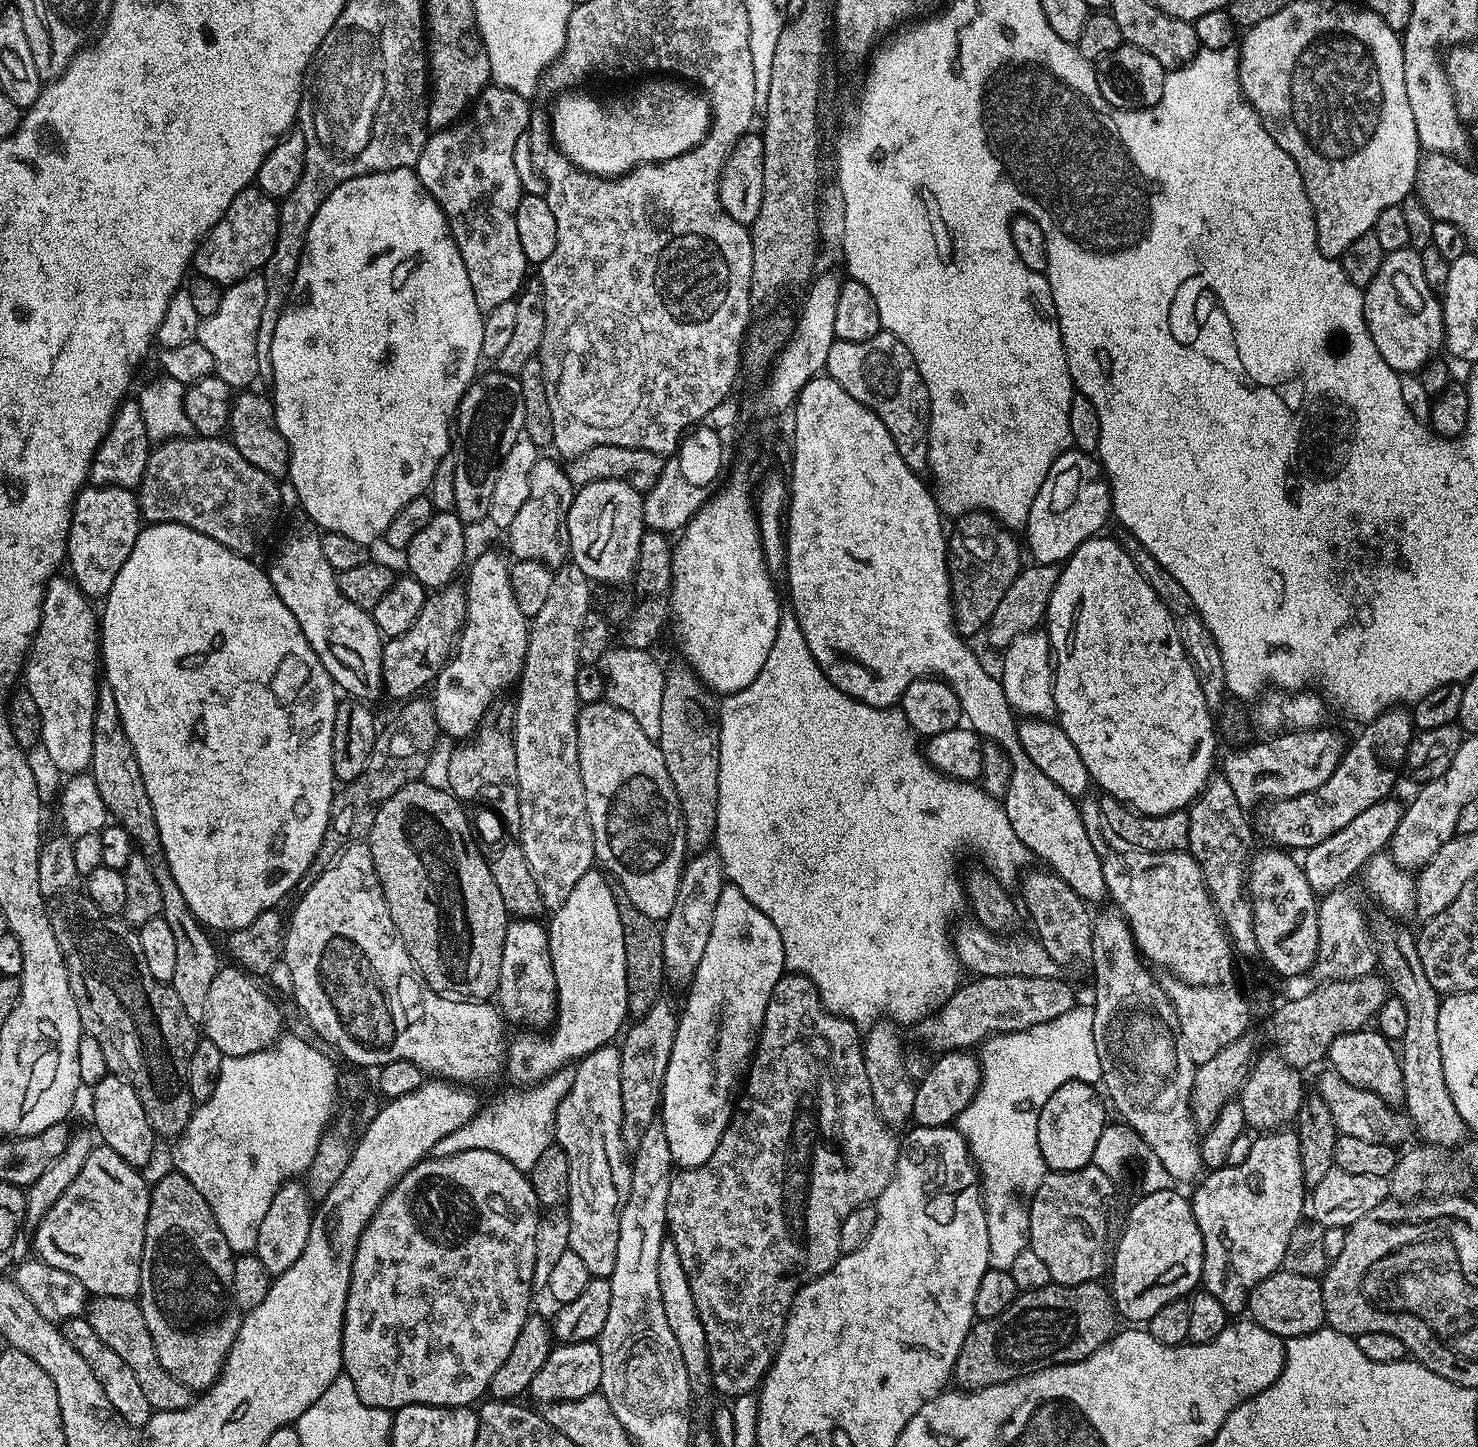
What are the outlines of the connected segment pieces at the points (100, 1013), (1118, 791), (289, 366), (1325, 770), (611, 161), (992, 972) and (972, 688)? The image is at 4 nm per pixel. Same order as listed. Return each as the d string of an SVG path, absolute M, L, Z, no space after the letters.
M72 894L57 904L60 905L50 912L54 938L58 938L58 946L64 955L66 974L74 1002L78 1006L81 1029L87 1035L98 1038L106 1053L109 1073L120 1076L130 1082L130 1086L134 1086L138 1102L142 1102L142 1110L146 1110L150 1126L157 1137L181 1136L190 1122L194 1107L186 1068L198 1039L197 1021L186 1014L172 985L158 982L158 978L150 974L135 927L129 926L120 916L104 916L102 910L98 910L98 906L90 902L87 894Z
M1097 534L1092 539L1082 542L1078 550L1064 561L1060 568L1060 577L1054 586L1054 594L1048 603L1046 631L1054 653L1055 676L1053 678L1055 719L1061 730L1074 742L1078 754L1082 754L1082 762L1086 762L1086 770L1092 775L1092 784L1102 791L1109 792L1116 800L1137 808L1137 813L1146 816L1161 816L1187 809L1195 800L1196 795L1204 789L1206 782L1214 775L1212 759L1216 756L1216 740L1218 732L1214 727L1214 712L1209 708L1202 694L1202 686L1198 686L1198 674L1194 674L1194 666L1188 661L1186 650L1180 641L1174 618L1170 610L1154 594L1150 582L1138 570L1132 561L1127 547L1116 540L1107 540L1107 535Z
M395 168L385 172L371 172L368 176L342 182L342 186L338 186L326 198L326 202L322 202L322 206L318 206L318 214L314 214L314 222L310 222L310 230L306 234L304 250L292 283L292 294L284 306L284 313L278 318L278 326L274 326L270 342L270 399L276 407L278 430L282 430L282 438L286 438L290 450L287 479L292 480L292 488L305 514L313 520L311 523L317 529L346 534L346 538L354 538L354 542L372 546L375 540L379 541L383 537L394 514L398 514L398 510L402 510L410 498L425 495L438 462L449 455L456 409L478 375L476 367L482 364L480 351L484 313L478 302L474 302L474 290L470 290L470 274L466 274L466 266L452 237L446 214L422 186L413 169Z
M1328 727L1289 730L1261 739L1264 740L1261 744L1249 743L1239 750L1232 750L1224 760L1222 775L1230 782L1241 806L1252 810L1261 802L1285 800L1318 790L1318 786L1334 774L1346 751L1346 740Z
M652 78L636 92L636 97L628 96L617 103L612 100L599 100L596 96L587 96L584 90L568 90L555 97L556 105L550 115L550 135L552 143L560 149L575 167L591 176L615 178L633 172L639 164L660 164L663 160L678 158L706 138L712 127L712 105L707 96L691 83L676 78Z
M978 922L955 925L950 939L956 956L965 969L968 968L977 977L982 976L1025 976L1026 978L1050 978L1060 976L1061 965L1046 954L1046 946L1042 946L1035 935L997 934L984 928Z
M971 647L964 652L964 660L970 660L968 668L964 668L964 684L955 684L953 690L964 692L964 697L960 700L960 710L972 731L978 733L985 741L995 742L1010 758L1012 773L1002 803L1006 810L1006 818L1010 818L1010 826L1014 826L1014 834L1018 834L1018 838L1027 846L1028 851L1037 861L1045 860L1048 863L1045 865L1057 876L1060 876L1062 882L1066 882L1066 886L1070 886L1070 890L1074 890L1074 894L1078 894L1089 905L1099 905L1101 903L1099 900L1108 896L1108 887L1102 878L1102 866L1098 854L1094 854L1094 846L1090 846L1086 826L1082 826L1079 803L1062 790L1058 790L1058 786L1054 786L1054 782L1050 782L1050 778L1046 778L1046 774L1042 774L1042 770L1038 770L1038 766L1034 766L1034 762L1030 762L1030 758L1026 758L1026 750L1022 750L1018 738L1018 716L1007 702L1001 681L995 675L992 677L984 669L981 657Z

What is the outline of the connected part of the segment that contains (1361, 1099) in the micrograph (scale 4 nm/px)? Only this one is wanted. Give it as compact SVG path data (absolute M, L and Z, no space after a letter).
M1325 1070L1321 1074L1318 1095L1330 1110L1339 1135L1362 1138L1366 1142L1382 1142L1400 1146L1400 1143L1407 1138L1408 1132L1410 1136L1413 1131L1412 1121L1403 1111L1395 1112L1392 1109L1395 1107L1389 1101L1382 1099L1381 1096L1370 1090L1350 1086L1350 1082L1346 1082L1346 1078L1342 1078L1334 1071Z

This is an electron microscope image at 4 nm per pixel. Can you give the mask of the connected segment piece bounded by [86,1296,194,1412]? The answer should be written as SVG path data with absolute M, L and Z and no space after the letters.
M97 1296L87 1305L86 1319L94 1326L94 1334L134 1370L134 1378L138 1378L138 1387L146 1394L146 1402L157 1412L182 1410L193 1402L192 1389L182 1386L178 1378L166 1374L166 1370L158 1362L158 1350L150 1338L150 1330L146 1330L146 1318L142 1318L139 1303L132 1298L114 1298L113 1296Z

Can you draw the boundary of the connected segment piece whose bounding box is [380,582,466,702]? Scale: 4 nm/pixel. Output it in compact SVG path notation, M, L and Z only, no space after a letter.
M453 582L446 588L433 591L425 599L414 626L410 626L406 634L391 637L384 644L384 653L380 659L382 688L399 702L423 693L420 691L424 687L427 689L435 681L436 675L453 655L466 618L466 594L464 588L458 585L459 583Z

